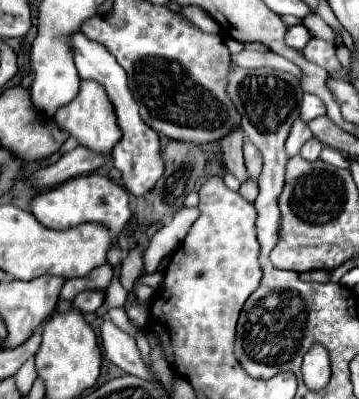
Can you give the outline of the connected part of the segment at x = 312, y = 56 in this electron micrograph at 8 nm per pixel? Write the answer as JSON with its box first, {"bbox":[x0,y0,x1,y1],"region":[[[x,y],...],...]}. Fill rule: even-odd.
{"bbox":[302,38,342,74],"region":[[[312,38],[306,48],[302,50],[304,58],[326,68],[328,74],[334,74],[334,72],[340,72],[342,70],[342,64],[338,62],[336,58],[336,46],[334,44],[328,44],[324,40],[318,40],[318,38]]]}

